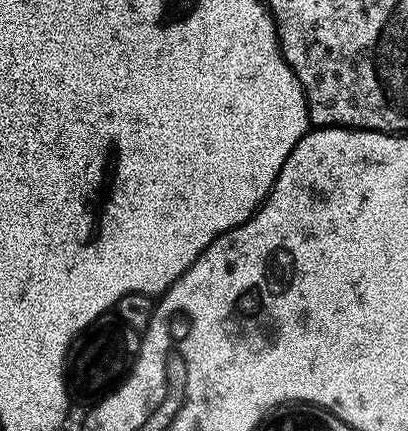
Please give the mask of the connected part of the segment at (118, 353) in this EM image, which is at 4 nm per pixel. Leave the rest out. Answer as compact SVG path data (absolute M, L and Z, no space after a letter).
M98 321L80 331L65 355L67 390L74 400L86 399L89 405L106 399L111 392L119 389L119 385L123 385L123 381L133 372L141 348L142 332L120 321L105 322Z

